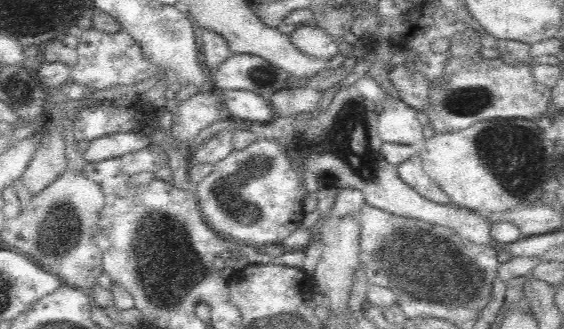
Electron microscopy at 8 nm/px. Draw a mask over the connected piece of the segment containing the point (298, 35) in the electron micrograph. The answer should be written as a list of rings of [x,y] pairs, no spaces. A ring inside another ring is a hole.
[[[298,24],[289,36],[293,45],[309,56],[330,60],[339,53],[337,40],[327,31],[313,24]]]

